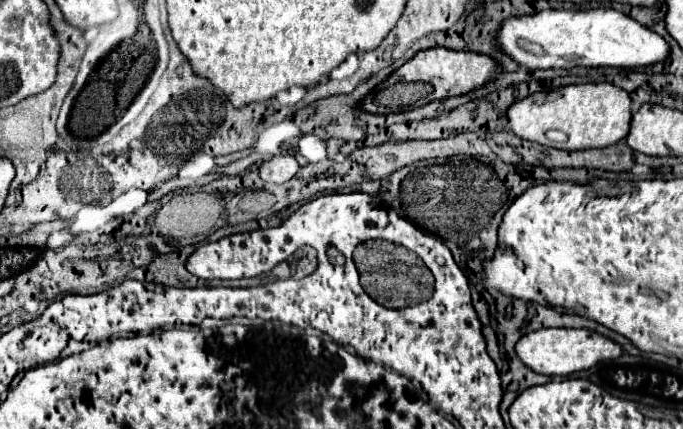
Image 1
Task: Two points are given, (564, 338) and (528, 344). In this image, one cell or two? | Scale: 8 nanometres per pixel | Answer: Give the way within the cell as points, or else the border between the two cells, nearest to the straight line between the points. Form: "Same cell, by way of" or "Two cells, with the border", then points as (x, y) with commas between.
Same cell, by way of (547, 334)

